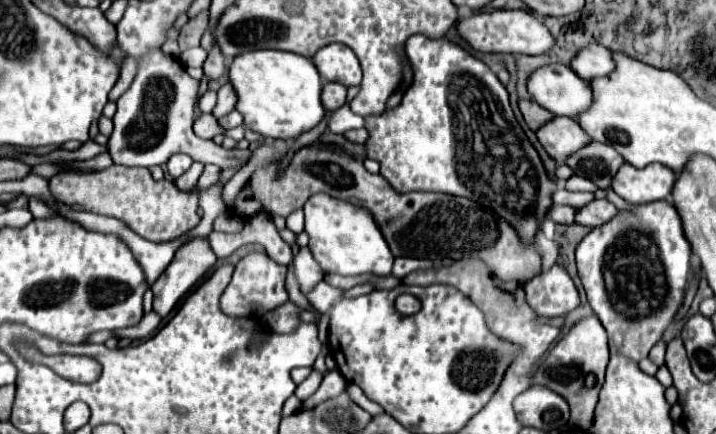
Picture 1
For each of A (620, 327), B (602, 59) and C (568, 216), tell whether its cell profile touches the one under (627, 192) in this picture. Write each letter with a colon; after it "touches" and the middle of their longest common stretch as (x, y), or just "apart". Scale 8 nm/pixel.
A: touches (649, 202)
B: apart
C: apart

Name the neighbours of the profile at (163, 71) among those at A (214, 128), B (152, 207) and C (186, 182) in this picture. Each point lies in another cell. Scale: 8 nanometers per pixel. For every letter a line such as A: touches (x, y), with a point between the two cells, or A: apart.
A: touches (198, 134)
B: touches (130, 166)
C: touches (199, 161)

